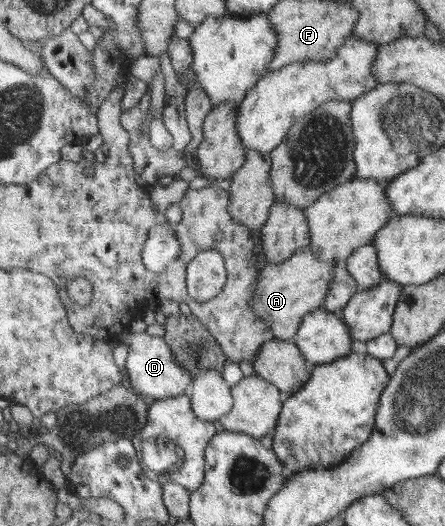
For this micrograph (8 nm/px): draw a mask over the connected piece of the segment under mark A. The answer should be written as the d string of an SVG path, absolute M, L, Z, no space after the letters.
M312 244L301 248L293 257L283 263L262 265L261 278L252 305L254 311L270 325L277 340L294 340L302 324L303 318L324 305L324 298L330 292L330 284L334 282L334 268L340 262L322 261L314 251Z

